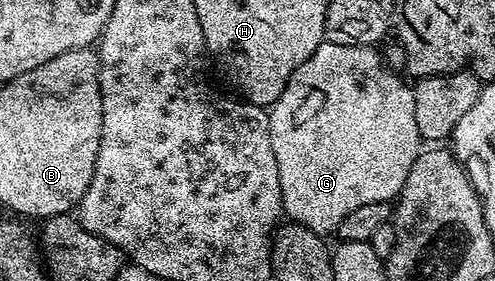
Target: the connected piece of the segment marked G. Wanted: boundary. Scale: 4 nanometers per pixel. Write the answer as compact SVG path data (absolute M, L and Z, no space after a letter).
M326 40L289 76L289 84L269 110L269 132L281 176L283 214L299 226L334 235L341 220L361 204L398 199L421 153L415 91L383 63L375 46L346 46Z

